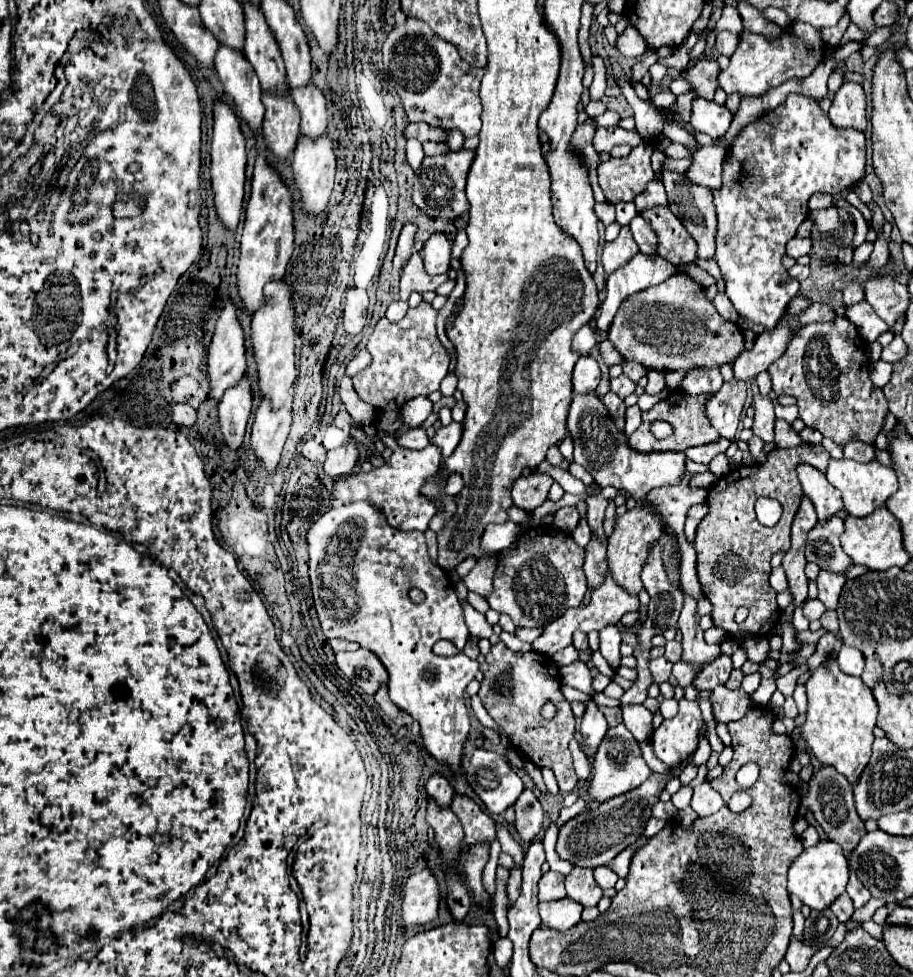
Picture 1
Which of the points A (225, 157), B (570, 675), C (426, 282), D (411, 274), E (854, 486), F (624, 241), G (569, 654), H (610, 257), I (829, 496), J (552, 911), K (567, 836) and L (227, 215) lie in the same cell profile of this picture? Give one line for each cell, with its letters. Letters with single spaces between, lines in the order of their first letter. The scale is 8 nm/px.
A L
B
C D
E
F H
G
I
J
K

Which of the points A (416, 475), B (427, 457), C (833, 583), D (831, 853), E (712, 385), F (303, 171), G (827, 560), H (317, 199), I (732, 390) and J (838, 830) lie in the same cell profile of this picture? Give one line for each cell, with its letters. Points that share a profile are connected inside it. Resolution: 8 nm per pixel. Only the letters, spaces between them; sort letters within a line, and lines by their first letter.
A B
C
D
E
F H
G
I
J

